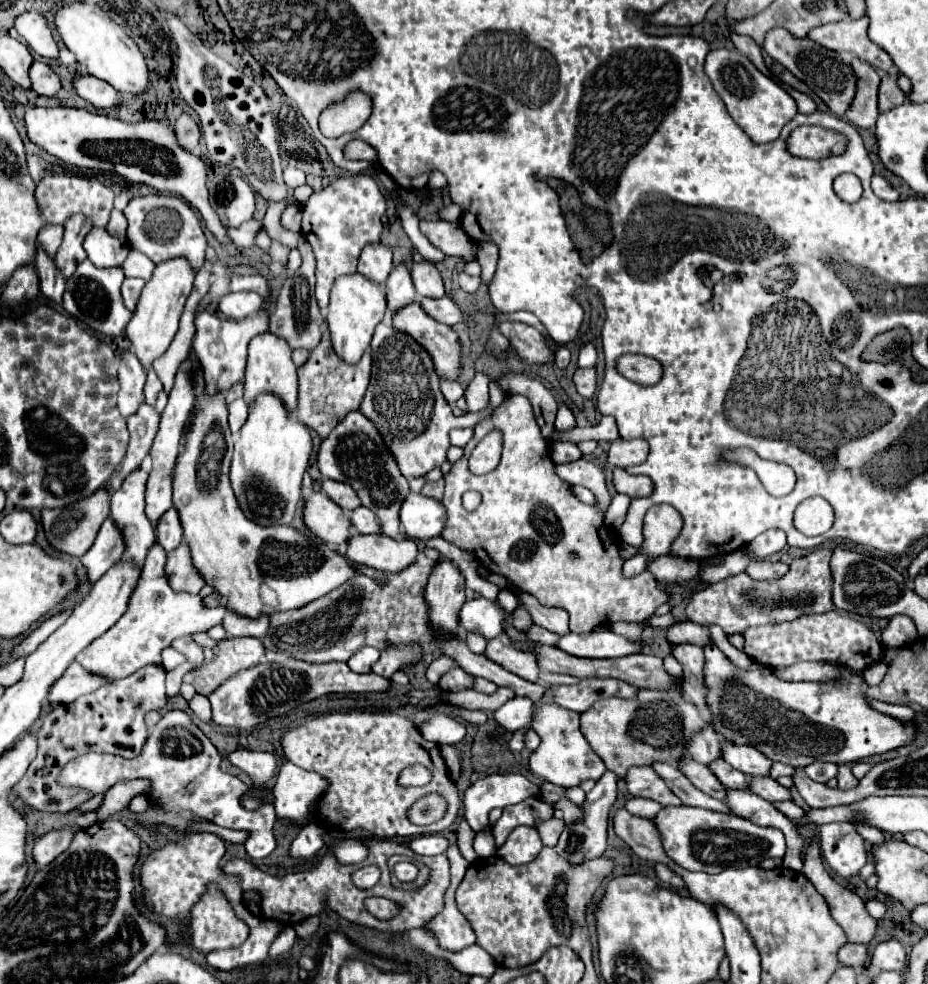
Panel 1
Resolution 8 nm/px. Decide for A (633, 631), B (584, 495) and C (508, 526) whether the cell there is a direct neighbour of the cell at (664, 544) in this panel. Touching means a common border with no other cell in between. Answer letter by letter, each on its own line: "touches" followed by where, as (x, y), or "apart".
A: apart
B: apart
C: touches (628, 575)

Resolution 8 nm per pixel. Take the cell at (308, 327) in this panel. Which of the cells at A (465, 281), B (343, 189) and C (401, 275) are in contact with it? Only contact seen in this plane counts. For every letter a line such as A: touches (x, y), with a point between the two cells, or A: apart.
A: apart
B: touches (314, 271)
C: apart

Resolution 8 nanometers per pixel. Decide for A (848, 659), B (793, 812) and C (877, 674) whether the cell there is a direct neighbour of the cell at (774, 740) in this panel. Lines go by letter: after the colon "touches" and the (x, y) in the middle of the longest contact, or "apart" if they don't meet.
A: touches (764, 665)
B: apart
C: touches (862, 679)

